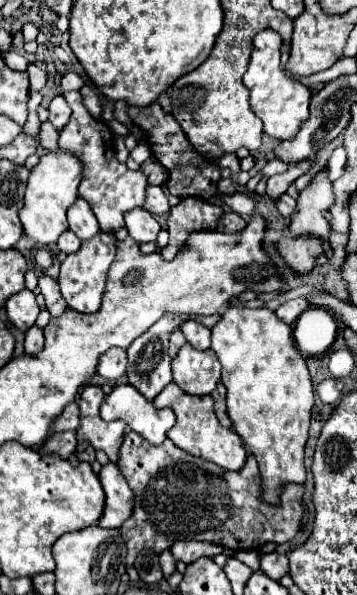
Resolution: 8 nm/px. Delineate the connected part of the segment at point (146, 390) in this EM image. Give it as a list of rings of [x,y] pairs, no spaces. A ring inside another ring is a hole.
[[[165,314],[157,324],[153,324],[145,334],[141,334],[137,340],[133,340],[133,344],[127,348],[129,354],[129,366],[127,366],[127,378],[129,384],[135,386],[145,398],[153,400],[171,380],[173,380],[173,372],[171,372],[171,358],[167,354],[169,348],[169,336],[185,322],[185,320],[197,320],[199,324],[211,328],[213,322],[217,322],[217,316],[199,316],[199,314]]]

